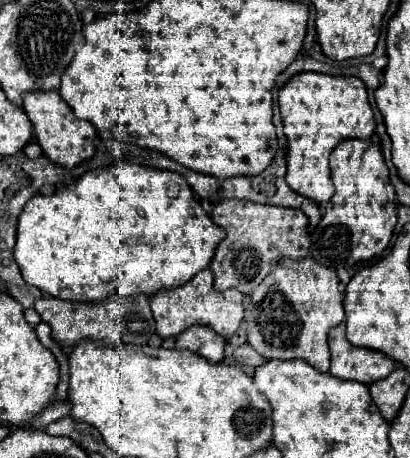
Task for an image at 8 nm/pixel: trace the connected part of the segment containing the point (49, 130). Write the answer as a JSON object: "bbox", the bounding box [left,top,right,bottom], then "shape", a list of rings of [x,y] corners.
{"bbox":[23,90,95,168],"shape":[[[35,90],[35,92],[23,94],[23,110],[27,112],[29,120],[33,122],[33,132],[35,132],[37,144],[43,148],[43,154],[49,156],[55,164],[71,168],[93,156],[95,126],[89,120],[77,118],[73,114],[73,110],[67,106],[67,102],[61,100],[57,90]]]}

